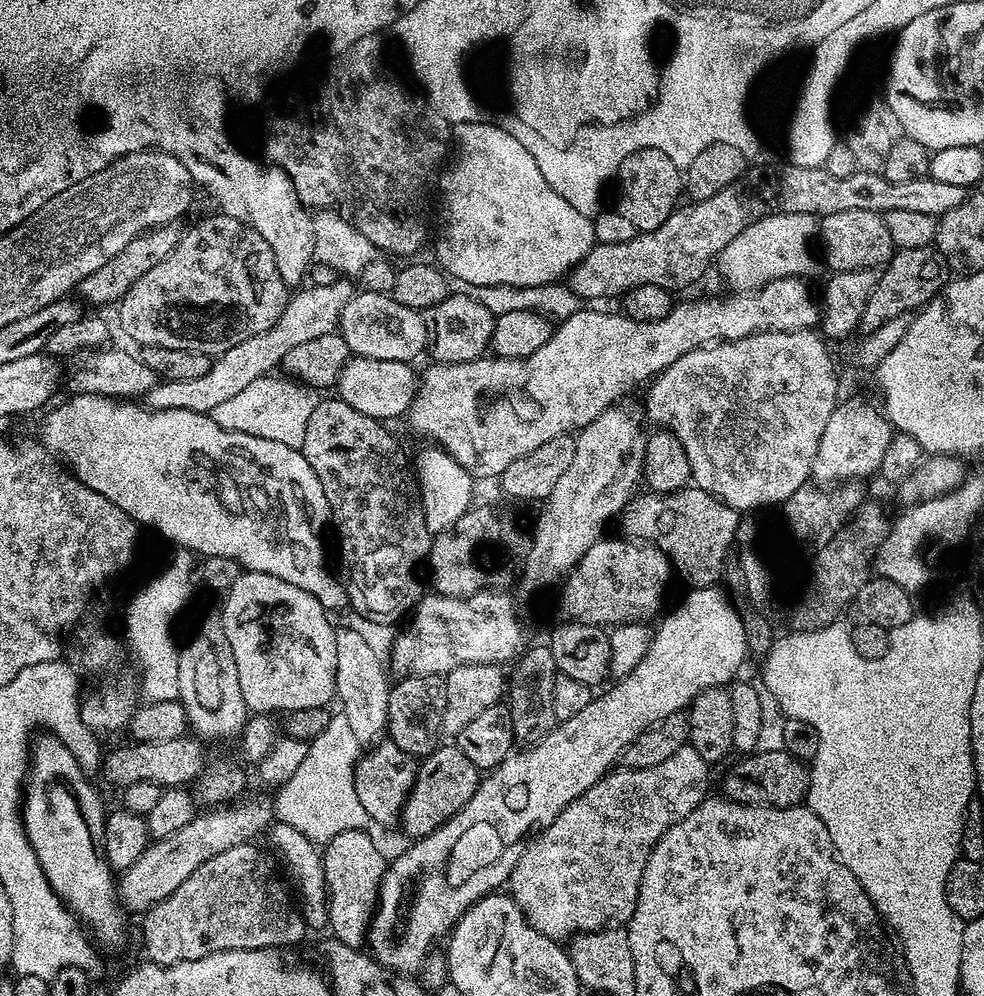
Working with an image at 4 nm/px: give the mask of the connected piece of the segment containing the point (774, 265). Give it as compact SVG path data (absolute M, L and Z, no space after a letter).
M783 210L776 213L765 214L753 219L734 242L730 242L724 247L718 259L715 261L715 271L720 271L724 275L724 280L729 284L729 289L739 290L744 294L751 294L761 288L765 288L770 282L775 280L790 280L793 278L808 278L812 272L812 244L814 248L814 237L818 232L817 217L810 214L790 214Z

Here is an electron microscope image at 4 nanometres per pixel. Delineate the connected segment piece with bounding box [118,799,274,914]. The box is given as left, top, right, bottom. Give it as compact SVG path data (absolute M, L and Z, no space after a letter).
M271 799L243 800L213 807L205 816L204 813L197 814L189 824L182 826L182 830L174 830L174 834L161 840L152 840L142 858L119 873L118 899L121 908L129 913L145 913L174 894L174 890L178 890L178 886L182 886L182 882L186 882L186 878L190 878L202 862L222 854L222 850L230 850L230 846L255 841L255 836L273 823L274 804Z

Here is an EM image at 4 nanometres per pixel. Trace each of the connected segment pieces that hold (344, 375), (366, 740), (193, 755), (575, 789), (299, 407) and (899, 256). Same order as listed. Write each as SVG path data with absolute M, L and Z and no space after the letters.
M353 355L340 372L339 399L354 406L354 410L381 422L389 422L395 416L403 417L416 396L418 372L414 368L411 363L402 361L380 361L378 358Z
M348 626L336 634L336 696L339 711L350 722L350 730L354 730L354 738L358 738L361 746L372 746L385 735L388 727L388 698L391 688L387 680L383 657L371 649L362 634L358 634L354 626Z
M188 734L170 742L128 742L125 748L116 748L105 758L104 776L117 786L148 781L154 781L161 786L186 786L195 781L205 767L203 746L205 747L199 739Z
M720 586L693 587L691 591L660 625L655 625L646 658L642 658L630 674L619 677L609 692L601 696L600 693L593 695L591 702L579 714L574 714L574 718L559 721L553 732L542 738L542 742L513 751L481 779L474 798L466 802L464 809L429 836L409 843L408 852L402 853L393 864L391 861L385 867L380 896L370 925L370 952L383 968L391 968L401 974L419 973L433 951L432 943L440 939L443 941L471 904L495 893L499 884L507 885L518 858L528 847L528 841L540 829L550 826L550 822L554 822L554 818L558 818L558 814L562 814L564 807L574 802L574 798L586 794L590 786L608 775L615 765L612 763L615 760L617 763L624 751L647 728L653 728L675 712L684 712L698 693L708 688L731 685L737 679L736 671L743 666L749 648L746 630L729 599L729 593Z
M269 374L250 382L250 386L244 387L238 394L234 394L234 398L229 398L226 402L221 402L219 406L214 406L214 410L210 413L211 418L214 422L218 422L218 426L222 426L226 430L254 434L258 438L270 438L274 442L282 442L291 448L303 449L306 422L310 422L310 414L314 414L316 409L317 393L310 387L296 382L290 384L286 380L275 380L274 377L275 375Z
M928 248L899 249L877 275L876 285L874 290L870 290L870 299L866 302L866 310L860 319L860 328L871 334L884 322L923 308L941 291L940 268L942 269L942 264L935 251Z

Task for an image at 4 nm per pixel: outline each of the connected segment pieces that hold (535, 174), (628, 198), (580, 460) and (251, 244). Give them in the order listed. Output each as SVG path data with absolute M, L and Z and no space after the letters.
M464 122L457 128L460 129L457 132L455 129L454 136L455 139L456 136L460 139L460 153L456 156L456 165L449 170L448 177L444 180L444 216L448 219L448 225L444 228L444 237L436 244L437 258L435 257L435 259L439 265L451 279L472 282L479 288L496 287L503 284L508 287L542 286L555 284L561 278L567 277L568 273L575 268L576 263L582 258L586 258L589 250L597 245L593 221L587 216L578 214L578 210L574 210L570 206L570 202L566 202L566 198L562 198L562 194L558 194L549 186L546 178L542 178L542 170L538 170L538 162L534 162L534 154L530 154L530 150L526 146L522 146L522 142L518 142L518 138L514 138L514 134L510 134L505 128L498 127L497 124L487 122Z
M643 148L635 152L633 155L628 155L620 167L618 182L618 192L616 194L615 211L618 211L624 219L629 220L634 224L638 232L653 232L658 226L662 225L669 214L675 211L677 207L678 194L682 192L682 174L681 171L674 166L670 158L662 153L662 150L657 148Z
M609 406L606 411L581 429L576 436L574 459L569 469L562 474L544 502L546 507L540 514L534 530L534 542L524 558L523 564L528 568L528 576L546 586L556 583L571 571L581 560L582 554L605 535L604 526L614 515L619 515L634 494L632 489L641 481L645 458L647 437L633 414L621 406Z
M223 214L215 215L210 217L209 220L198 221L189 232L185 231L177 245L166 254L166 258L158 262L156 270L146 271L146 274L134 282L134 290L130 290L130 294L124 294L126 302L118 302L120 328L136 343L136 346L166 347L171 350L201 352L206 356L215 358L221 352L230 350L230 346L238 346L238 342L246 342L246 338L254 338L256 334L262 334L263 331L270 330L282 317L283 310L289 302L290 292L275 268L275 260L272 257L271 250L262 239L254 235L252 228Z

